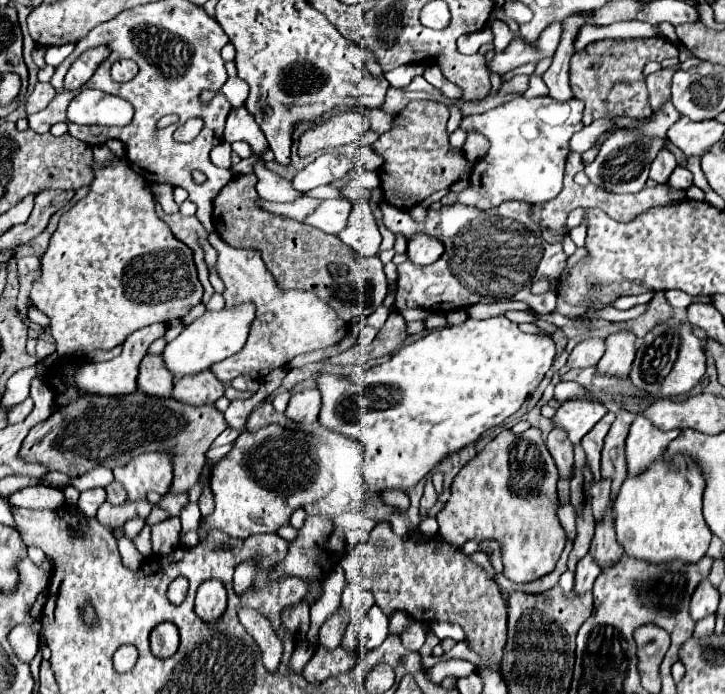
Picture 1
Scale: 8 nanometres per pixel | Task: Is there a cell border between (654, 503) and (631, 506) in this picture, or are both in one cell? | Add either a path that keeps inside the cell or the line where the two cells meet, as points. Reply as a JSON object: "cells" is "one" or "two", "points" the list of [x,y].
{"cells":"one","points":[[642,502]]}

